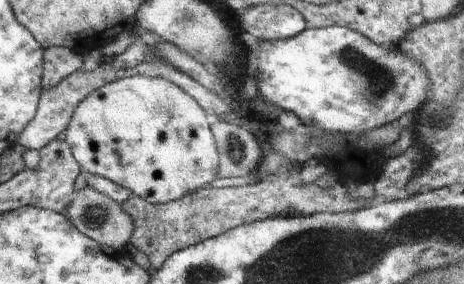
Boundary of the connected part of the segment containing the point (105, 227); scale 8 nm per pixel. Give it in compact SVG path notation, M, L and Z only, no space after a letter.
M91 186L75 191L73 201L65 212L77 230L97 243L119 249L130 243L130 237L134 232L133 218L122 208L122 204Z

